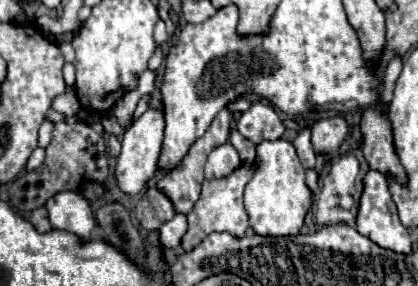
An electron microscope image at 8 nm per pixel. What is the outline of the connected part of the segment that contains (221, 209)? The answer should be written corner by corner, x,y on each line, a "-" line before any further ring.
242,164
228,176
202,182
202,194
194,204
192,212
188,214
188,232
182,238
182,248
186,252
196,248
212,232
230,232
232,236
238,236
238,238
246,236
250,224
248,224
248,214
242,202
242,192
248,180
252,178
252,174
254,174
254,164

